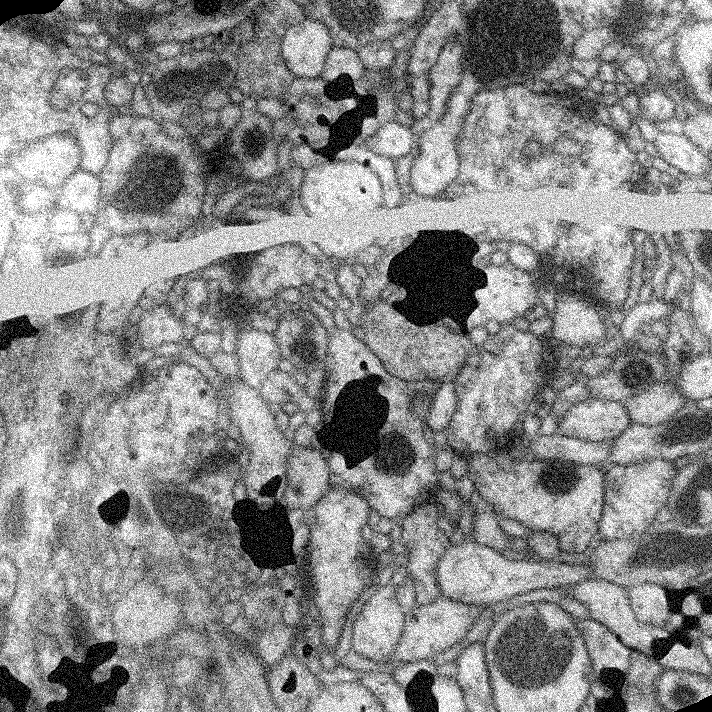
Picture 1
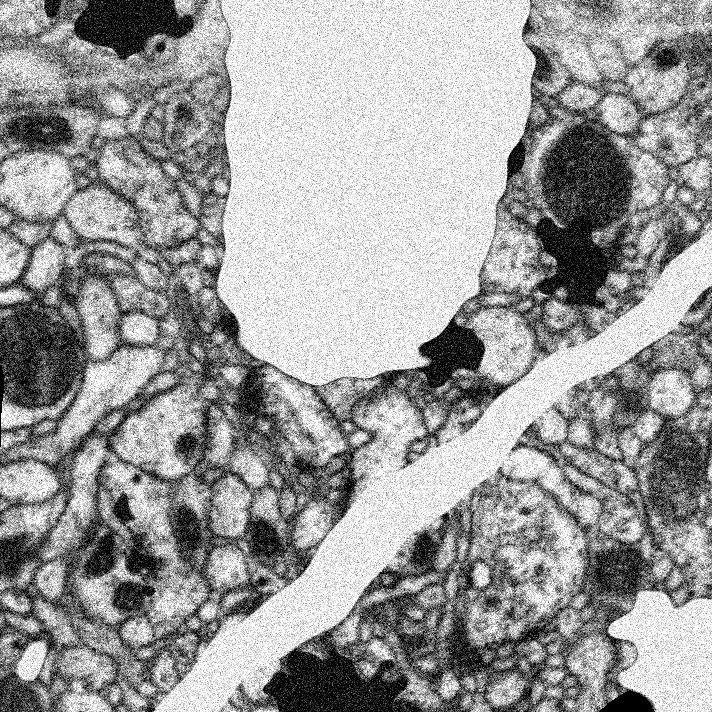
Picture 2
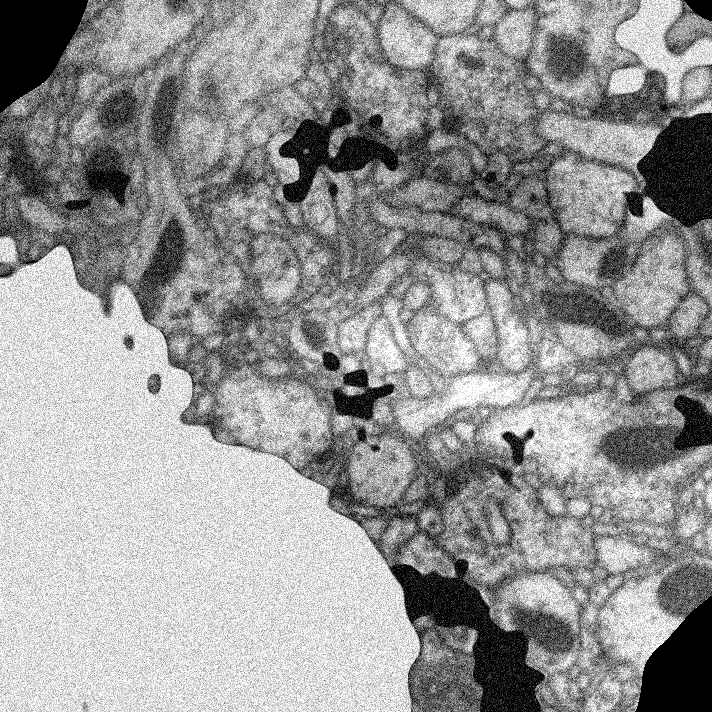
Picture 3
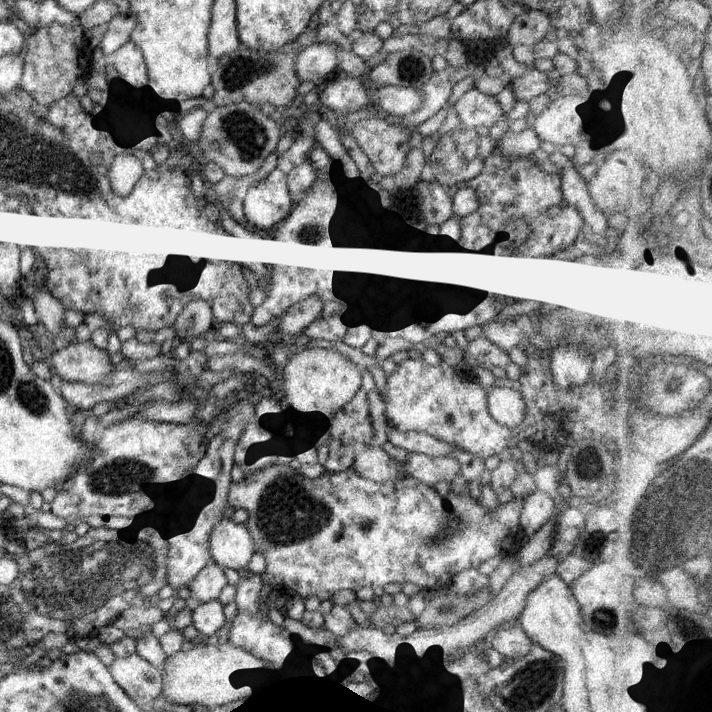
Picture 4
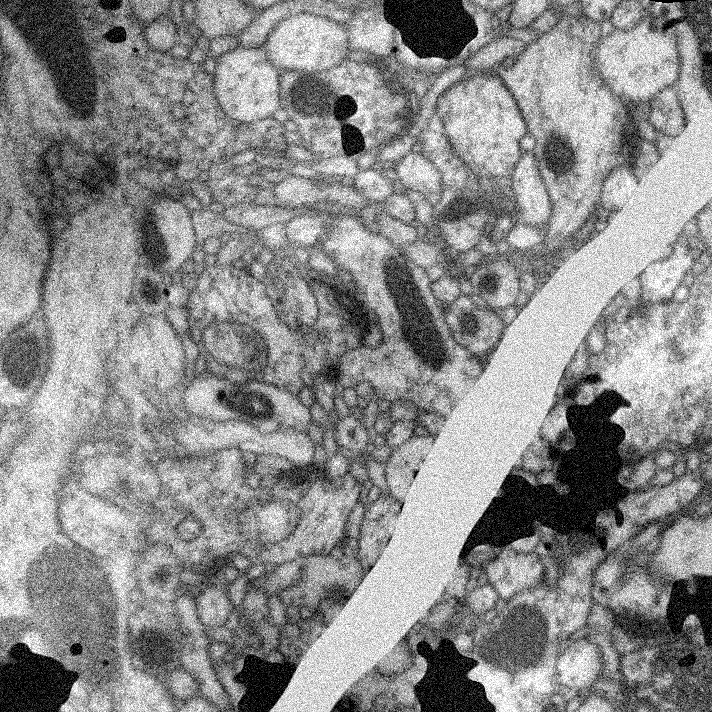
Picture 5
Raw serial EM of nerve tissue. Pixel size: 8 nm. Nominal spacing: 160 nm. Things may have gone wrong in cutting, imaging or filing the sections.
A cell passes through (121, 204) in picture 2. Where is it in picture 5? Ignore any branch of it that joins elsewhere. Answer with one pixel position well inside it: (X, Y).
(249, 86)

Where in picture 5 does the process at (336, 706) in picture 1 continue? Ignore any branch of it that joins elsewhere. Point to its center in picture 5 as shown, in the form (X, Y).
(309, 45)

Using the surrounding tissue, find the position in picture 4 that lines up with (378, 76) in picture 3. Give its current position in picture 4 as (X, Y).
(519, 18)

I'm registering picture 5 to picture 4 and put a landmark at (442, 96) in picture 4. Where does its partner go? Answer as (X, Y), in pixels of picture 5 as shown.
(300, 221)

